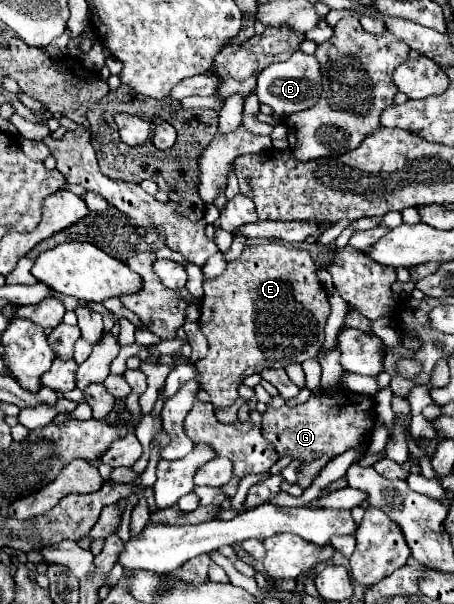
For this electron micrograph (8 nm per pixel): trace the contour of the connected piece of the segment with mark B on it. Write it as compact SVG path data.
M294 52L288 60L270 64L258 74L256 96L262 104L268 104L276 116L290 116L300 110L308 110L320 100L320 66L314 56Z

